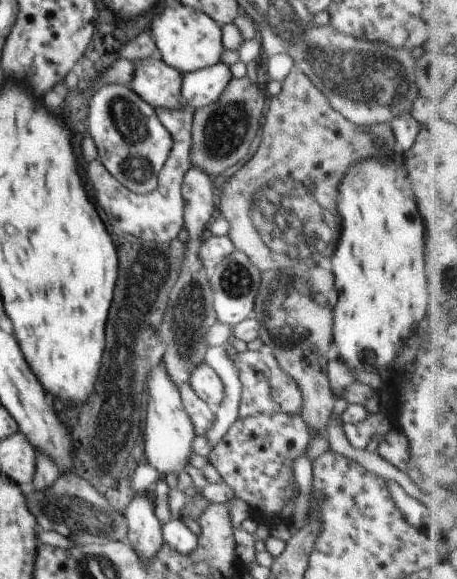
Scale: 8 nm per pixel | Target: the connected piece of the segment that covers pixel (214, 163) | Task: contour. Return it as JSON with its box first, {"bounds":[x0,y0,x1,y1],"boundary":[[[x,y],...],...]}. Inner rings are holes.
{"bounds":[191,76,265,177],"boundary":[[[247,76],[242,79],[232,77],[217,102],[195,109],[191,166],[199,167],[207,175],[216,177],[245,159],[259,131],[265,98],[263,89],[253,79]]]}

